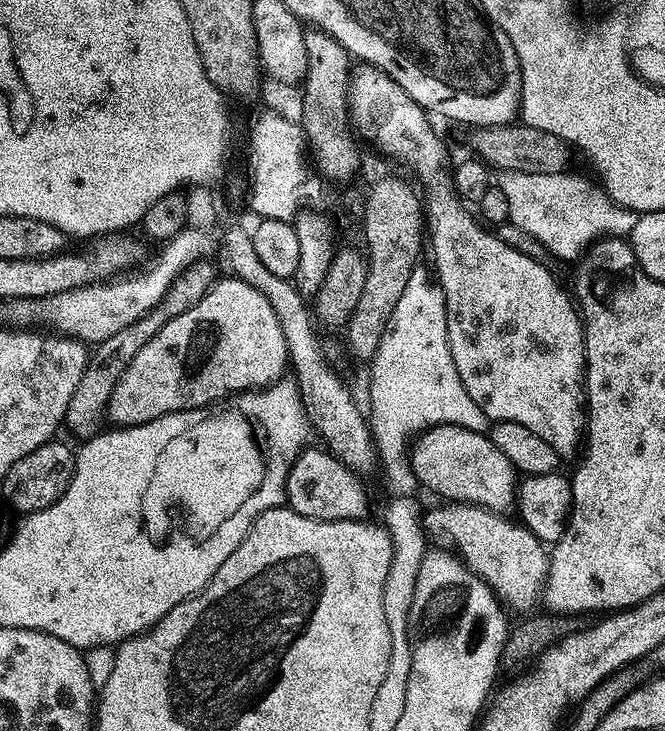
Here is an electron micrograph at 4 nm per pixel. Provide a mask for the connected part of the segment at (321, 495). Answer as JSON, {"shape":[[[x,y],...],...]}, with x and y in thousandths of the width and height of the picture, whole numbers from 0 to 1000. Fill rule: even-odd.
{"shape":[[[463,610],[447,622],[445,631],[433,650],[427,666],[432,694],[441,695],[448,703],[465,706],[474,711],[547,711],[553,700],[553,673],[540,650],[528,646],[516,632],[486,611]]]}

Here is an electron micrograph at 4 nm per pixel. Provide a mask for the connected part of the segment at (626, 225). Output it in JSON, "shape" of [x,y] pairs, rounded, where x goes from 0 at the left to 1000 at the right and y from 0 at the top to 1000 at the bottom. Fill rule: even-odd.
{"shape":[[[785,234],[756,235],[747,239],[746,254],[755,260],[755,265],[758,265],[761,269],[761,276],[765,278],[765,305],[779,309],[779,312],[788,319],[794,319],[808,327],[815,335],[820,337],[823,346],[829,352],[836,350],[842,356],[851,356],[854,358],[859,357],[857,360],[868,357],[872,350],[875,350],[878,345],[881,345],[884,339],[890,337],[890,334],[901,327],[907,327],[910,323],[929,323],[938,326],[944,321],[949,321],[959,298],[959,293],[956,290],[949,289],[944,285],[938,285],[929,278],[923,278],[922,274],[916,271],[914,264],[901,253],[901,250],[896,250],[887,244],[884,246],[881,244],[857,238],[857,235],[835,235],[833,238],[791,238]]]}

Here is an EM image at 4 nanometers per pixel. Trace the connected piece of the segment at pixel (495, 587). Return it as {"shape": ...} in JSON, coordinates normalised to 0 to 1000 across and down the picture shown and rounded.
{"shape":[[[674,687],[662,694],[668,695],[636,702],[639,729],[648,737],[651,733],[663,744],[663,751],[681,750],[680,755],[690,762],[698,777],[720,789],[759,833],[788,837],[782,840],[798,839],[805,833],[800,830],[814,825],[824,796],[826,751],[786,715],[762,711],[762,705],[738,700],[720,689]]]}

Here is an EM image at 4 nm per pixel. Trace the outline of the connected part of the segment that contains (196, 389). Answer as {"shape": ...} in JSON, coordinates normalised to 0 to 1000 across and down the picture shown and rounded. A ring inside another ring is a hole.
{"shape":[[[353,380],[341,382],[326,382],[298,419],[286,419],[280,430],[268,430],[268,435],[250,440],[250,446],[244,446],[244,451],[238,451],[238,457],[202,484],[165,542],[161,573],[167,579],[170,575],[170,581],[194,585],[257,564],[313,558],[350,542],[395,534],[429,513],[436,498],[433,473],[412,419],[382,391]]]}

